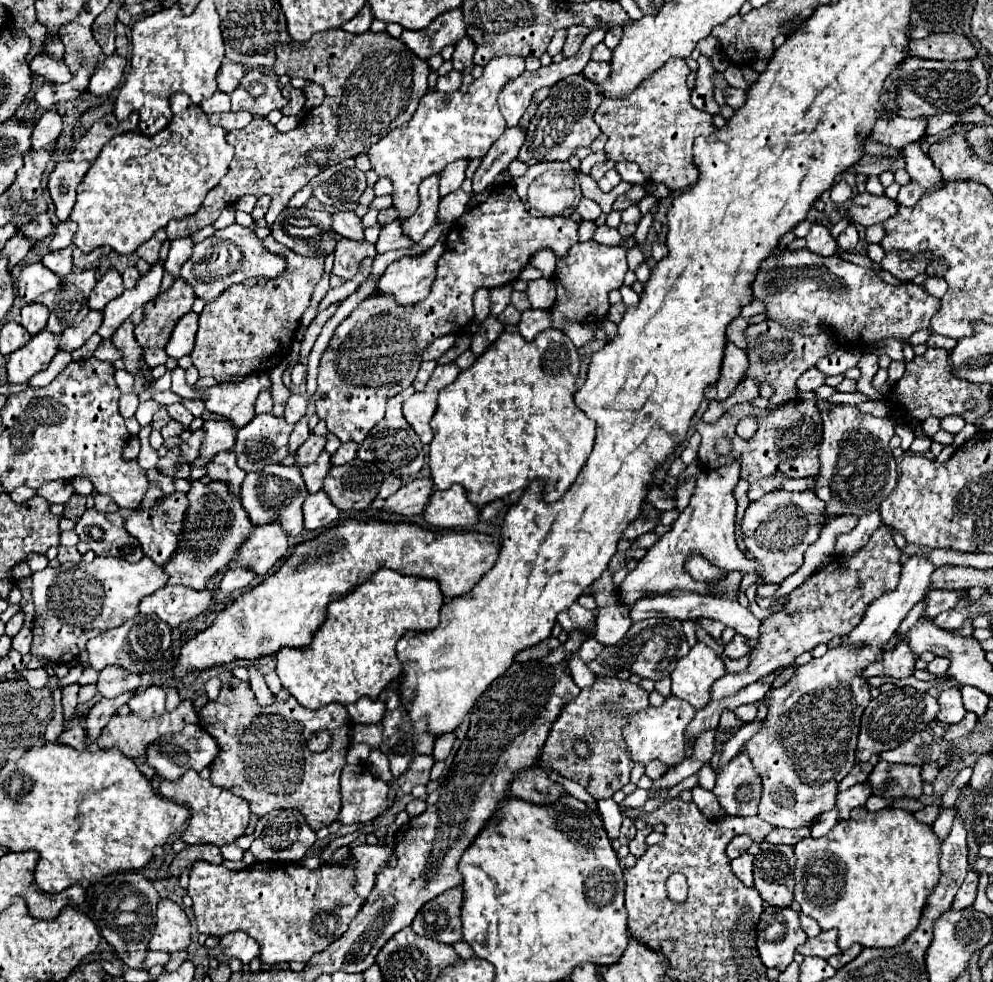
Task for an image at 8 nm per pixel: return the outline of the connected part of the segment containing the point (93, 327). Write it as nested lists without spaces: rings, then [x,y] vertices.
[[[89,311],[89,315],[77,327],[69,327],[65,333],[61,333],[59,349],[65,349],[65,351],[79,349],[93,333],[97,333],[97,329],[101,327],[101,321],[103,321],[101,311]]]

